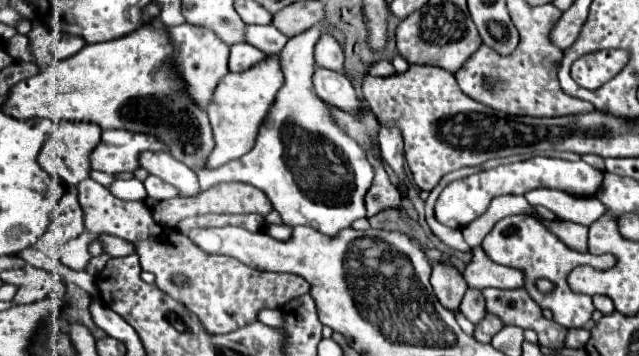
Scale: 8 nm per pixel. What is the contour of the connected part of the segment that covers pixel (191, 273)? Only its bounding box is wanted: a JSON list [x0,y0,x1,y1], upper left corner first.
[78,178,310,334]

